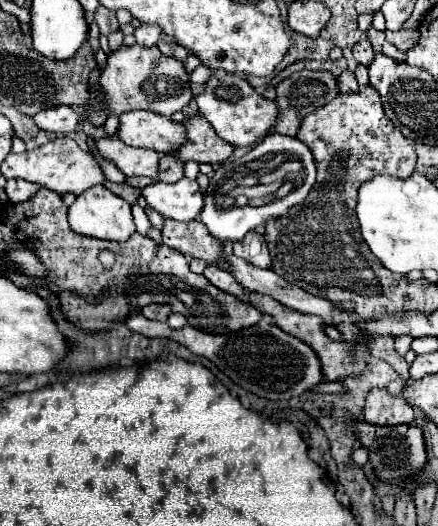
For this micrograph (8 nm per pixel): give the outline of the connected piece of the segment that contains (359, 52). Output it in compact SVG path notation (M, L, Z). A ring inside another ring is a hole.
M363 39L363 41L359 41L353 49L351 49L351 53L353 53L353 57L355 57L355 61L357 63L361 63L361 65L369 65L371 63L371 59L373 59L373 49L371 49L371 43L367 41L367 39Z

